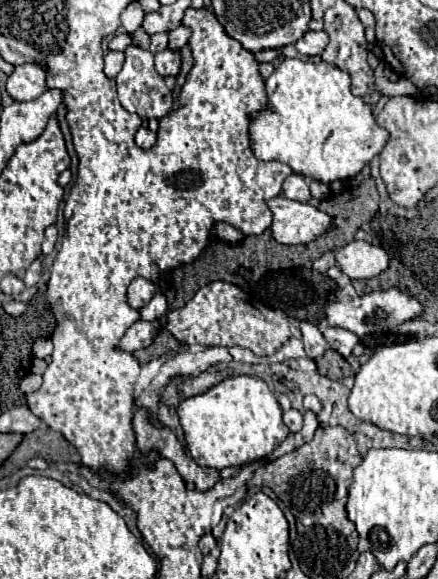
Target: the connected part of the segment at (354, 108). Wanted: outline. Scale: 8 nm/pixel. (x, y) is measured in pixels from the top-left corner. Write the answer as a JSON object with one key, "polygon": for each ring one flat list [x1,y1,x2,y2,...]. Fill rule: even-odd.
{"polygon":[[284,58,266,80,268,106,250,114,250,148,258,160,280,160,294,172,320,182,346,180,356,176,374,156,380,154,388,140,388,132,376,124,372,108,350,92,350,76,328,62,304,62]]}

